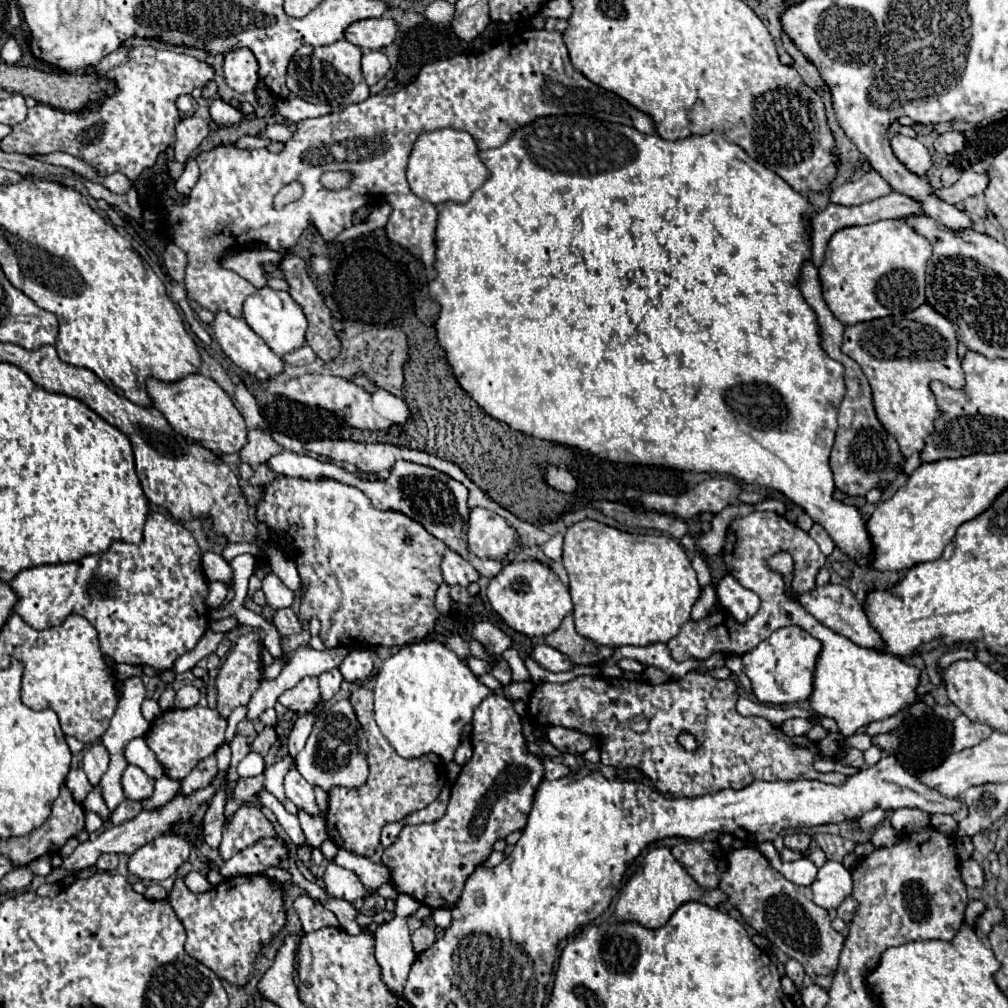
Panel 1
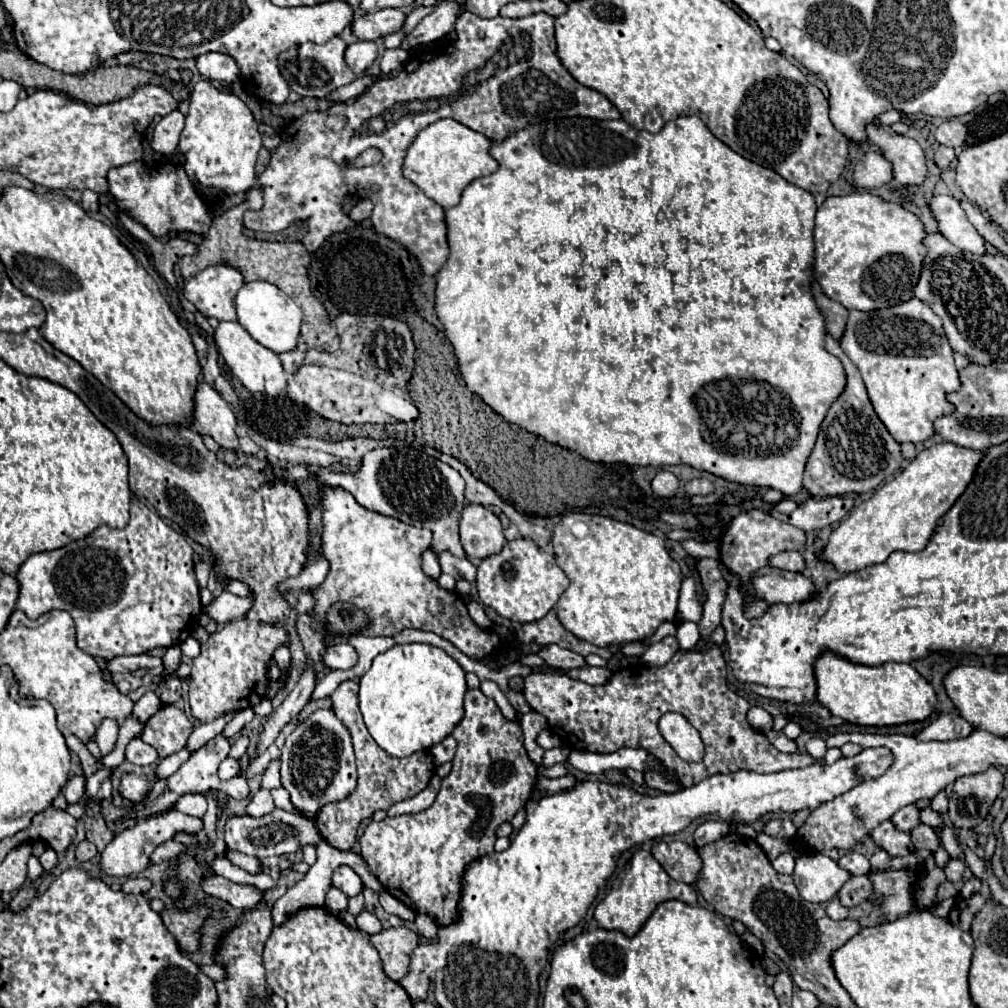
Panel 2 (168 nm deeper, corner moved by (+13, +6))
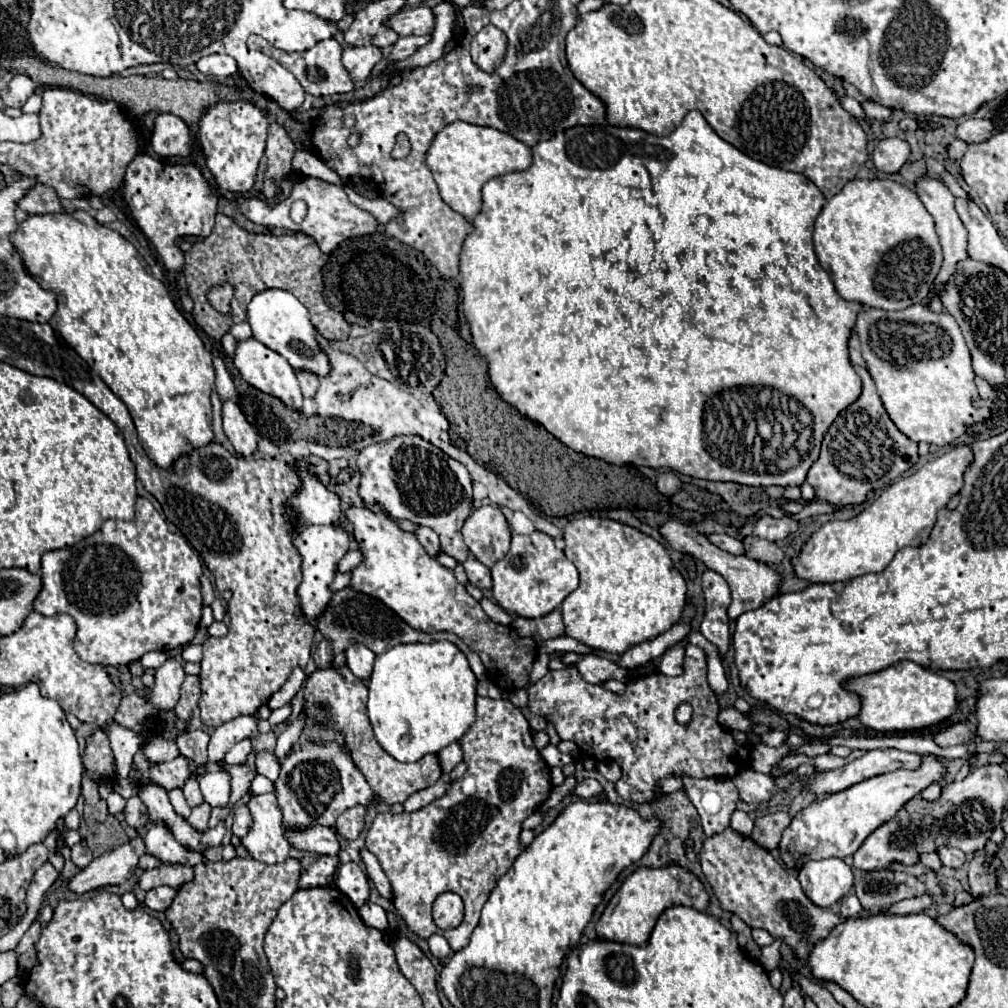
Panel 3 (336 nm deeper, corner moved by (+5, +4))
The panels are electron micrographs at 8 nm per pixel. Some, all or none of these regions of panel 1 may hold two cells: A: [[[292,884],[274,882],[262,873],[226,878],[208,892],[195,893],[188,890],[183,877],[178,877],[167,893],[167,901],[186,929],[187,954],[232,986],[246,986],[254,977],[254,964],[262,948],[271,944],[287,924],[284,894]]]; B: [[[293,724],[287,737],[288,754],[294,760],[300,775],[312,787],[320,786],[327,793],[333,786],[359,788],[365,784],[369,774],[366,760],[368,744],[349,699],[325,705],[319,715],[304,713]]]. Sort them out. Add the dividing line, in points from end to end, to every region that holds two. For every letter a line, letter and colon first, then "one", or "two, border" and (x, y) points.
A: one
B: two, border (318, 715), (304, 745), (297, 752), (294, 759)

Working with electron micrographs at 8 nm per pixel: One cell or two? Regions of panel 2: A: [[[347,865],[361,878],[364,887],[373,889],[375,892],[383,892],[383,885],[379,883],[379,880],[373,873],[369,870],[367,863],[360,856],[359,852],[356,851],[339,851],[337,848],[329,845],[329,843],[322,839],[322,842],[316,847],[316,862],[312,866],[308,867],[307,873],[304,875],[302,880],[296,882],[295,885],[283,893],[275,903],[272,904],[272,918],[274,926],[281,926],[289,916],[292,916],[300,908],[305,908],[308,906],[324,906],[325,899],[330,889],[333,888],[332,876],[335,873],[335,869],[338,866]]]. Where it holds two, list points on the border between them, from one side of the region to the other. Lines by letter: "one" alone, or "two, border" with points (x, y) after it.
A: one

